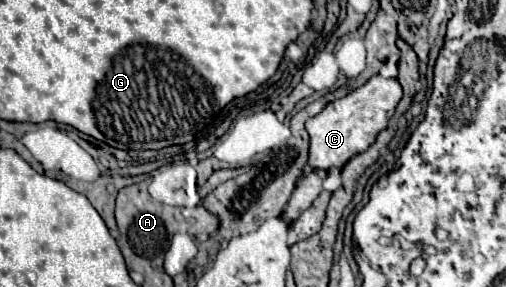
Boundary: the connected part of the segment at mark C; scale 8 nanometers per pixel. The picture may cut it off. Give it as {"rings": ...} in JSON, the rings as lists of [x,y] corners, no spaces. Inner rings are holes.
{"rings":[[[381,75],[371,77],[363,87],[351,91],[343,99],[331,101],[319,115],[307,121],[309,143],[309,165],[313,169],[341,169],[351,157],[365,153],[387,127],[399,99],[403,97],[397,79],[385,79]]]}

